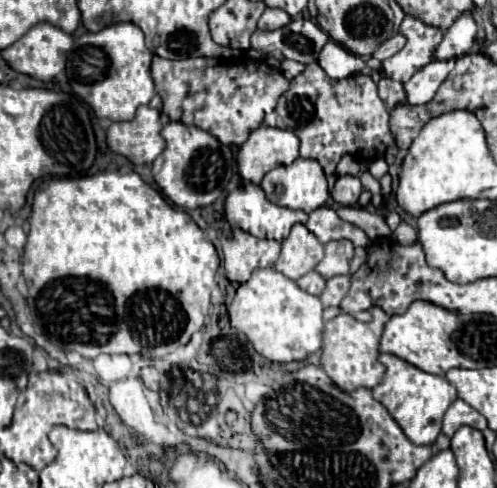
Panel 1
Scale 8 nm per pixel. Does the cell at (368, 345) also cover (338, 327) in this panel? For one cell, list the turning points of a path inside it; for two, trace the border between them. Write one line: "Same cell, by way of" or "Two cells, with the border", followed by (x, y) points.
Same cell, by way of (369, 343)

